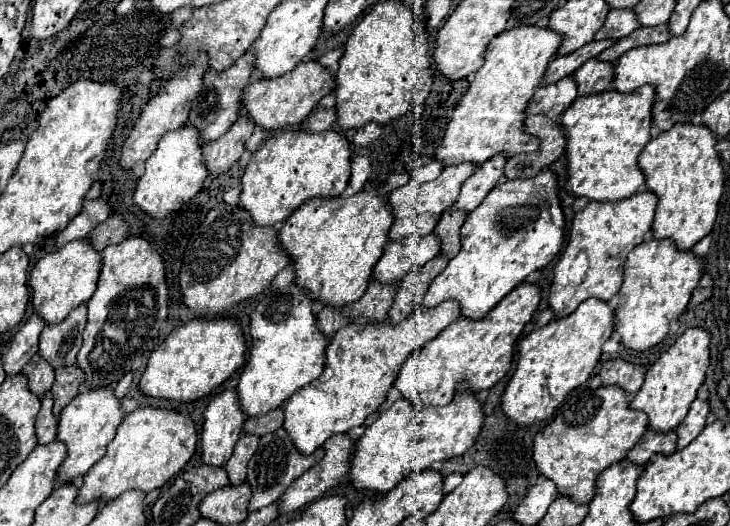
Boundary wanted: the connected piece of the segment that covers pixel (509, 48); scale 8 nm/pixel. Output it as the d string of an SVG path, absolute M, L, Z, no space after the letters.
M518 25L494 37L482 69L476 71L466 95L452 113L436 159L444 161L444 165L464 161L480 165L496 153L514 155L538 149L538 137L530 137L524 127L526 105L538 89L550 61L556 57L562 39L560 33L538 25Z

